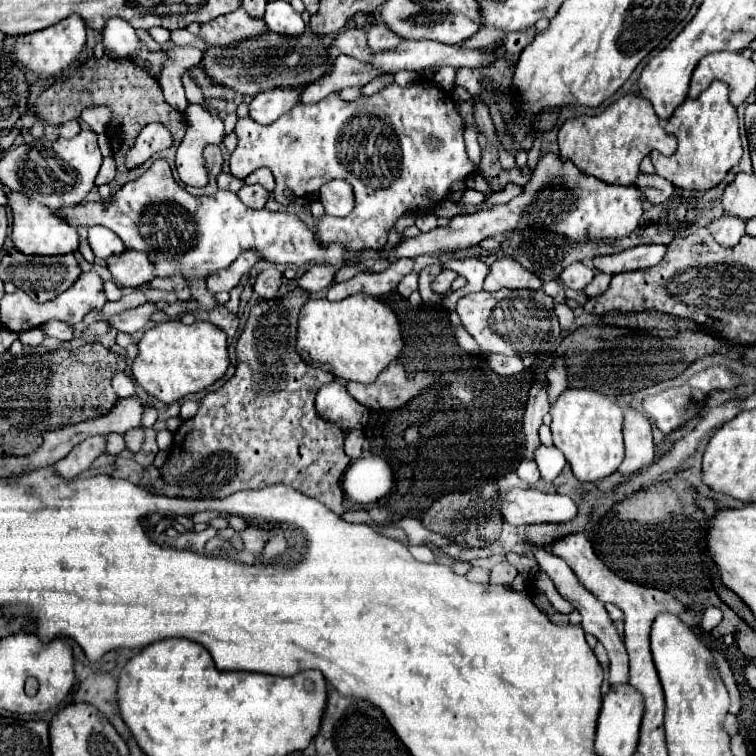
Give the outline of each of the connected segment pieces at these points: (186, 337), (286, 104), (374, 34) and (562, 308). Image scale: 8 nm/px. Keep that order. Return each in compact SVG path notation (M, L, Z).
M178 320L156 324L138 340L138 356L132 362L134 380L164 404L178 402L188 394L200 392L224 376L228 368L226 332L210 322L182 324Z
M276 86L276 90L264 90L264 94L256 94L250 102L250 114L260 124L272 124L300 102L302 92L304 86L300 86L300 90L284 90L284 86Z
M378 24L378 26L370 26L368 32L368 46L374 50L374 52L380 52L380 50L392 50L394 46L400 44L400 36L396 36L394 32L390 32L386 26Z
M556 304L554 306L554 312L556 312L558 320L560 320L562 330L568 330L574 324L574 314L572 314L572 310L566 304Z

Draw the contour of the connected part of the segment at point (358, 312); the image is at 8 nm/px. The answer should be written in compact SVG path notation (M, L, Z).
M358 292L340 302L326 298L306 300L300 308L296 352L310 366L324 368L334 376L350 382L372 384L380 370L398 358L402 350L400 324L394 312L380 300Z

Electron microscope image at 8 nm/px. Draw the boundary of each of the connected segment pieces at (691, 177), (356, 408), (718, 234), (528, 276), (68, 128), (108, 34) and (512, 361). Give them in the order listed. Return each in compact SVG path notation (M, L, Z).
M712 82L698 98L686 98L666 120L664 130L678 138L678 150L672 156L664 156L654 150L650 158L656 174L670 180L674 186L688 190L708 190L716 186L726 176L730 166L738 164L742 158L738 116L736 108L728 102L728 86L724 82Z
M330 382L316 394L316 412L322 418L338 422L344 430L362 428L368 422L368 408L358 404L342 382Z
M724 214L724 216L716 218L716 220L712 220L708 230L712 232L712 236L714 236L714 240L718 244L736 246L740 242L740 238L744 236L744 226L746 226L746 220Z
M502 258L502 260L496 260L490 266L490 274L484 280L484 290L492 292L492 290L500 290L500 288L508 288L508 290L522 290L522 288L540 290L542 282L532 272L522 268L516 260Z
M70 120L70 122L64 122L58 126L58 136L64 136L64 138L72 138L80 132L80 122L78 120Z
M110 18L104 26L104 48L110 58L132 58L140 52L136 30L122 18Z
M492 354L488 358L488 364L494 372L498 372L498 374L504 376L518 374L525 370L525 366L520 356Z

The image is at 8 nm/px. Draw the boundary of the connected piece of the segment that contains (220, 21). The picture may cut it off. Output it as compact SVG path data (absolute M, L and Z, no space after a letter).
M244 10L230 12L226 16L218 16L208 24L202 24L200 36L210 44L218 46L234 46L248 38L260 38L268 32L268 26L262 18L252 18L244 14Z

